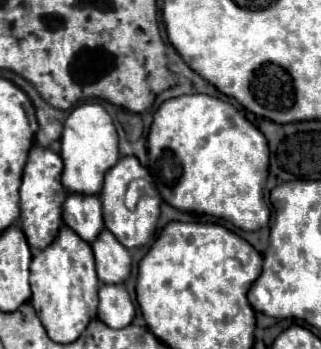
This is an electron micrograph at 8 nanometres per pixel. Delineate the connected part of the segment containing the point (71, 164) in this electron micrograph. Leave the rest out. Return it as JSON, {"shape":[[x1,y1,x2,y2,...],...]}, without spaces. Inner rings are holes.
{"shape":[[81,103,77,105,65,121,63,137,61,137,61,159,65,163,63,169,63,187,69,193,79,191,81,195,99,195,103,187,103,175,119,161,117,149,117,129,113,119,99,103]]}

